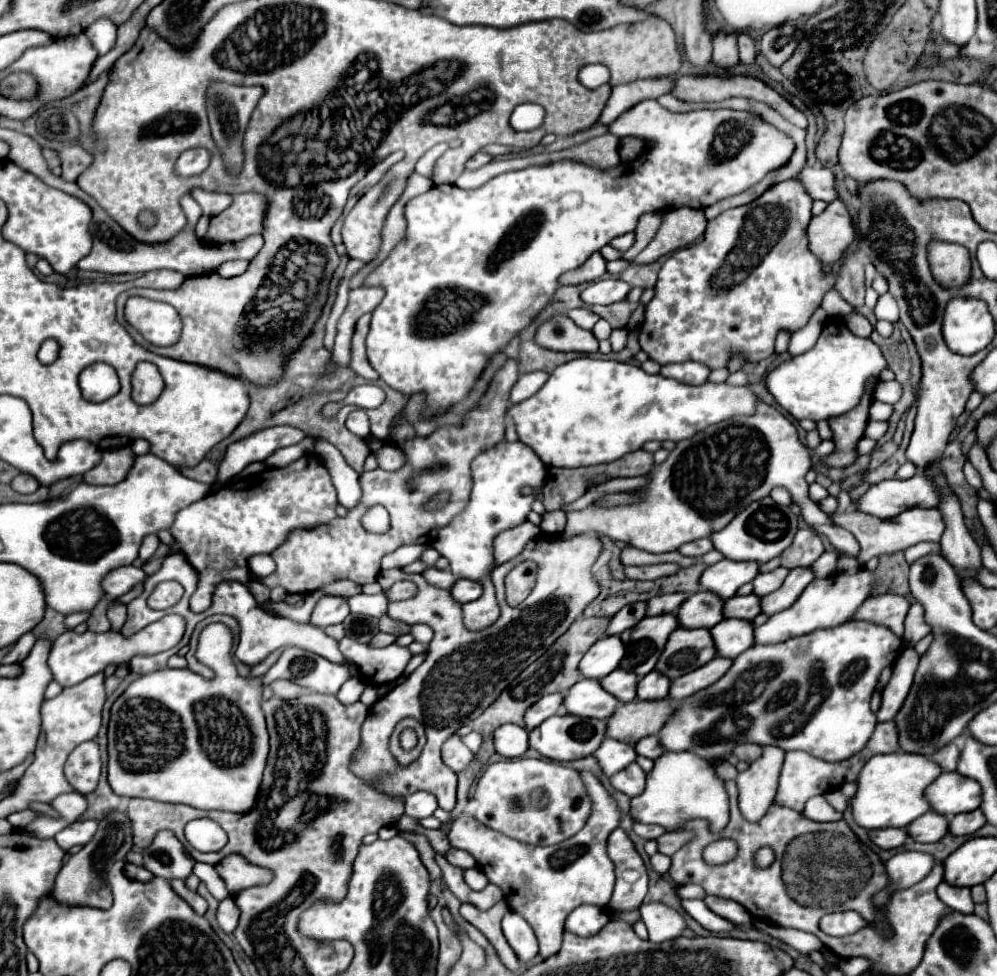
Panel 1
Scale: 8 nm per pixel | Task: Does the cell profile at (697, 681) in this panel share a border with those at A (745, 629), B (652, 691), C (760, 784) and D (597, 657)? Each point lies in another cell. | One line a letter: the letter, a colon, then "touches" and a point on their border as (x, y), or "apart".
A: touches (724, 657)
B: touches (668, 689)
C: apart
D: apart

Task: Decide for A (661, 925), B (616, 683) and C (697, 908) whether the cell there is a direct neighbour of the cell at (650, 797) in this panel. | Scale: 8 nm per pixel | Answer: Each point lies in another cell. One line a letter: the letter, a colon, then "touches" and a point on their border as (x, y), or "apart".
A: apart
B: apart
C: apart

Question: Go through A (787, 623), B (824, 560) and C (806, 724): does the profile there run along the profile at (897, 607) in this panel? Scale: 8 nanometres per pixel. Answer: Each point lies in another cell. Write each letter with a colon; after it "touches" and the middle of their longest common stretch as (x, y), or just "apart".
A: touches (860, 606)
B: apart
C: touches (880, 625)

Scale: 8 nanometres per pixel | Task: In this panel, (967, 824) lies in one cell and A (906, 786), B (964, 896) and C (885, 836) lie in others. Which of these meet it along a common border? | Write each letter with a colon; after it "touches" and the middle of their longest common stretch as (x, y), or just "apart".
A: apart
B: apart
C: apart

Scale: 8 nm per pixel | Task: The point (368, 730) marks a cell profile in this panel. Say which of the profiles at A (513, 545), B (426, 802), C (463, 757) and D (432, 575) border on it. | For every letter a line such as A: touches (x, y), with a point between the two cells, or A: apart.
A: touches (520, 552)
B: touches (425, 791)
C: touches (442, 758)
D: touches (433, 585)

